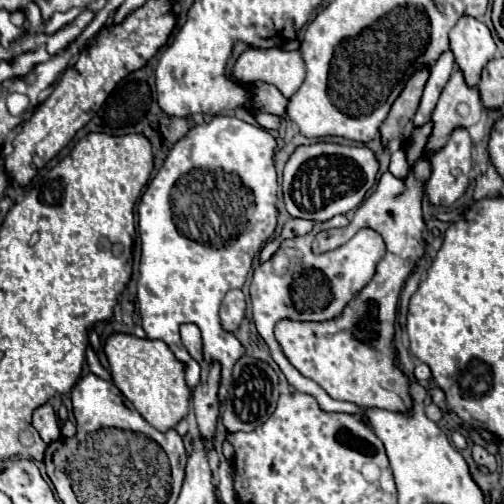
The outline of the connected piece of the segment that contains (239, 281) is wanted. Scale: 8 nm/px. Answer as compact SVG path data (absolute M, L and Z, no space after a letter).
M215 115L209 123L191 127L189 133L175 143L163 167L147 185L137 207L139 235L143 245L137 299L147 339L161 339L169 345L173 355L185 365L185 381L187 387L193 389L199 383L201 367L183 347L179 335L183 321L193 321L203 335L203 359L219 361L223 367L219 387L221 401L227 398L231 369L243 355L243 345L221 327L219 305L229 289L243 287L253 257L261 251L263 243L277 227L277 173L273 165L275 147L277 141L265 129L253 127L237 117Z

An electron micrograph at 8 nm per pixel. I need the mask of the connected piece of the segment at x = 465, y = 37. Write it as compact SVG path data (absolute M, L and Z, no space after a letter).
M461 17L451 29L449 47L455 55L455 63L463 69L467 85L475 87L479 83L481 69L489 59L495 57L497 45L487 29L487 25L475 17Z

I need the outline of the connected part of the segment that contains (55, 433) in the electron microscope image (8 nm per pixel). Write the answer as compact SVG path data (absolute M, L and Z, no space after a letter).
M45 403L45 405L41 405L41 407L35 409L35 413L33 413L33 427L39 431L39 435L41 435L41 439L45 443L57 441L61 437L59 417L53 411L51 403Z

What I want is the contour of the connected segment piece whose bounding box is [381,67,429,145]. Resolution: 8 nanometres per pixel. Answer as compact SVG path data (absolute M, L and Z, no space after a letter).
M423 67L409 77L401 95L395 99L387 119L383 121L383 127L381 127L383 145L387 145L391 139L399 137L403 133L403 129L411 123L411 119L415 117L415 113L419 109L423 87L425 87L427 79L429 79L429 67Z

